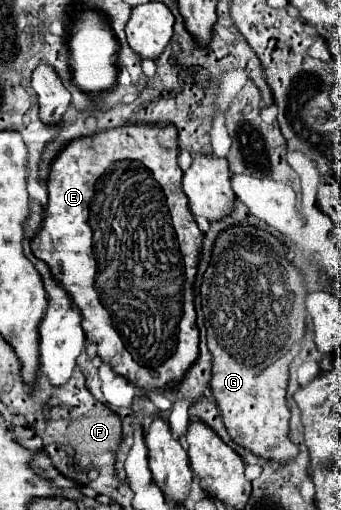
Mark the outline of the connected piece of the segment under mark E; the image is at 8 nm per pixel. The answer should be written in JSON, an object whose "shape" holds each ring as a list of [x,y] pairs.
{"shape":[[[133,124],[119,126],[111,130],[103,130],[97,134],[73,138],[65,144],[65,148],[51,160],[47,176],[47,192],[49,202],[43,212],[43,222],[39,232],[31,240],[33,254],[47,262],[53,276],[57,276],[65,290],[71,294],[73,302],[83,314],[83,330],[87,340],[97,344],[97,354],[103,362],[107,362],[117,374],[125,376],[127,380],[135,382],[141,388],[169,388],[177,380],[183,378],[187,368],[195,362],[199,356],[199,332],[195,326],[195,306],[193,306],[193,280],[197,274],[197,258],[201,250],[201,230],[197,228],[197,222],[189,210],[189,200],[181,190],[181,168],[177,162],[177,130],[175,126],[151,126],[151,124]]]}

